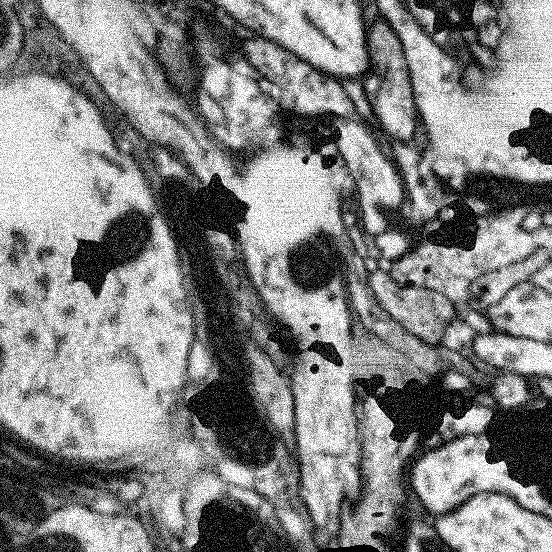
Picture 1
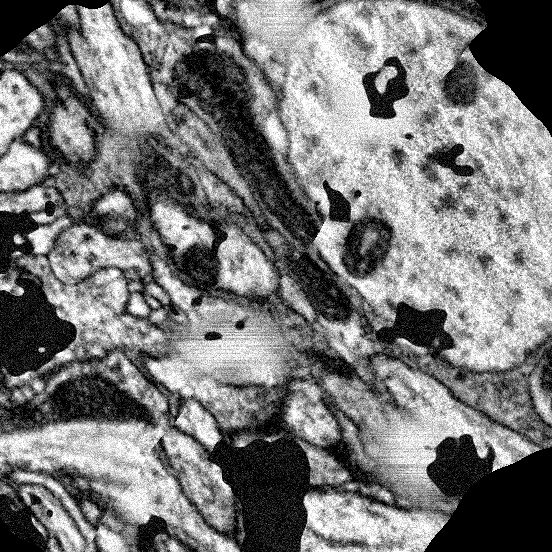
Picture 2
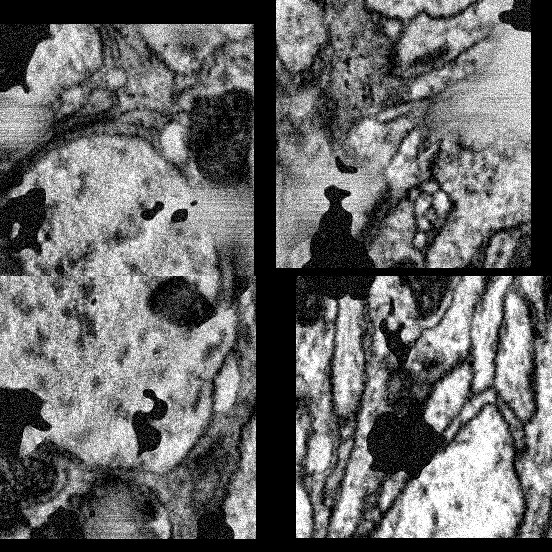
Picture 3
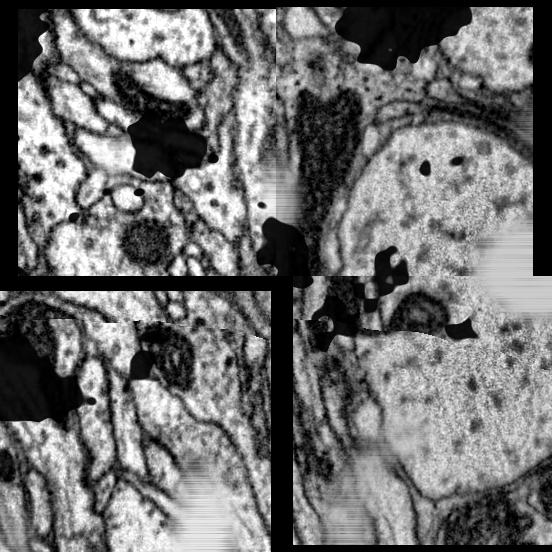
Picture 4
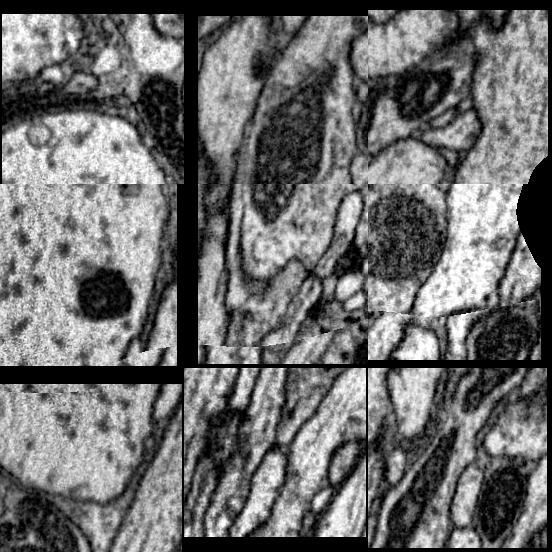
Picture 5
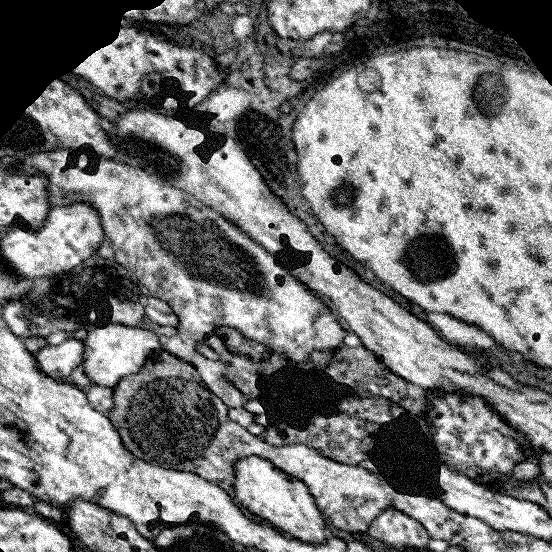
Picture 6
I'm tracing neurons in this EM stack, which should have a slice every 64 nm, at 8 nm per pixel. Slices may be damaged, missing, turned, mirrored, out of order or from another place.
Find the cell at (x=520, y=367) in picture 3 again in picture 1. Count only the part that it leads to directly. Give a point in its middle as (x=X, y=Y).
(x=387, y=83)

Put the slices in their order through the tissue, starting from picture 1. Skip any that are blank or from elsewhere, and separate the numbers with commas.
1, 2, 3, 4, 5, 6

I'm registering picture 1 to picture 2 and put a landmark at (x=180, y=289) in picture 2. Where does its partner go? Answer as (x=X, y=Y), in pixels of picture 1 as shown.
(x=337, y=247)

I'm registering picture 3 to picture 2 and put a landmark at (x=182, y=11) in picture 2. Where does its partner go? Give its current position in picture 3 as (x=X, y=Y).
(x=207, y=50)

